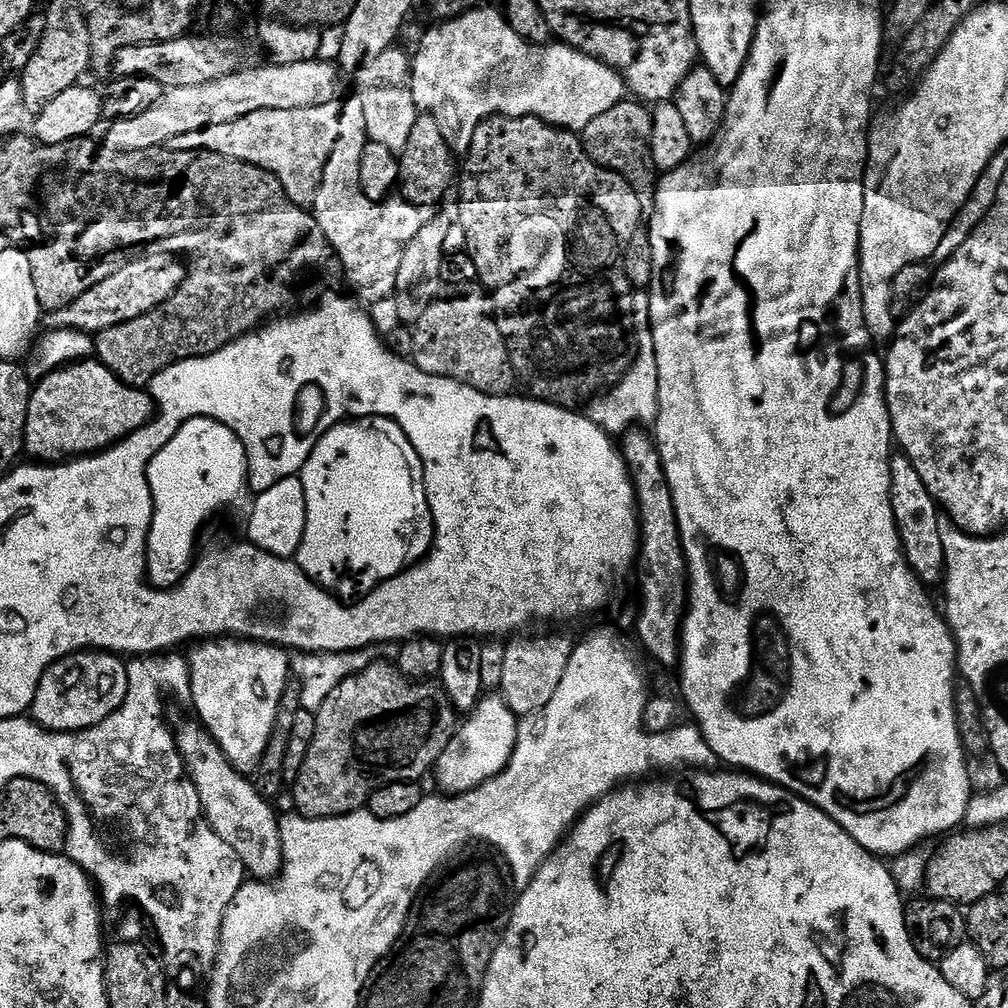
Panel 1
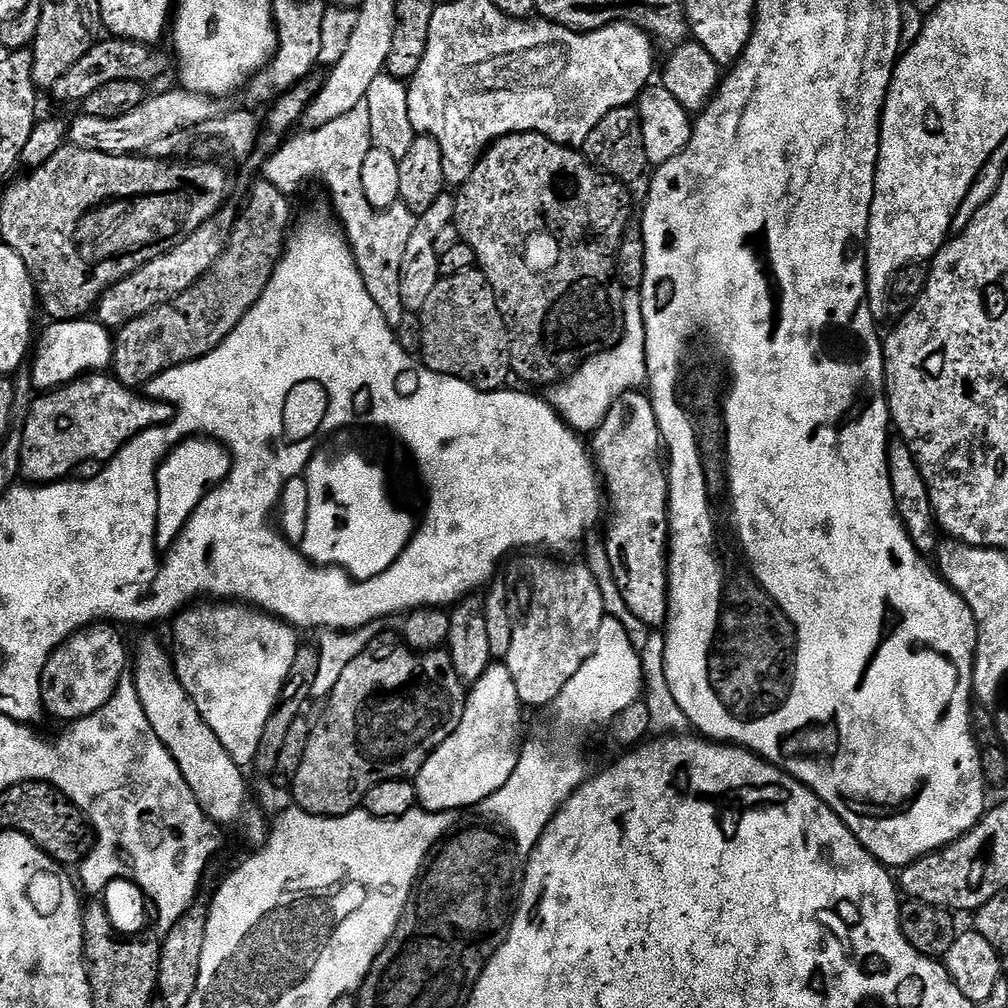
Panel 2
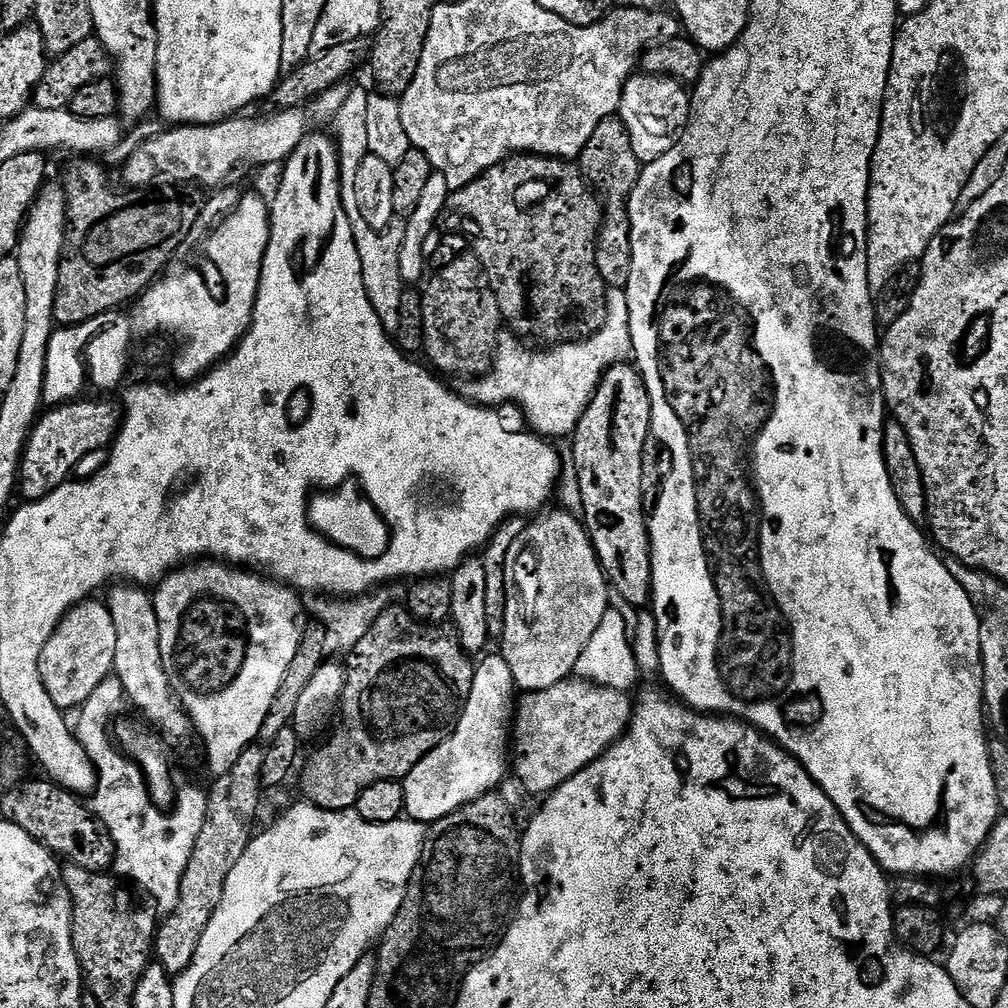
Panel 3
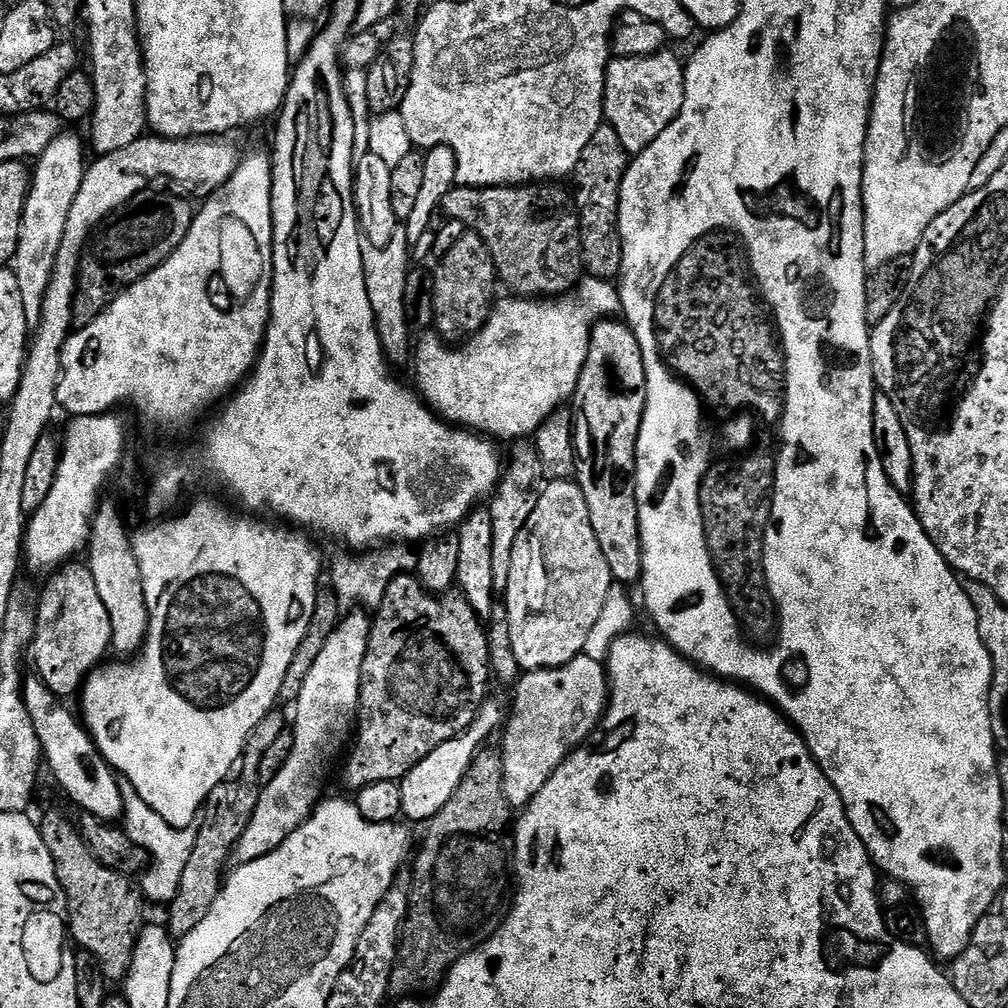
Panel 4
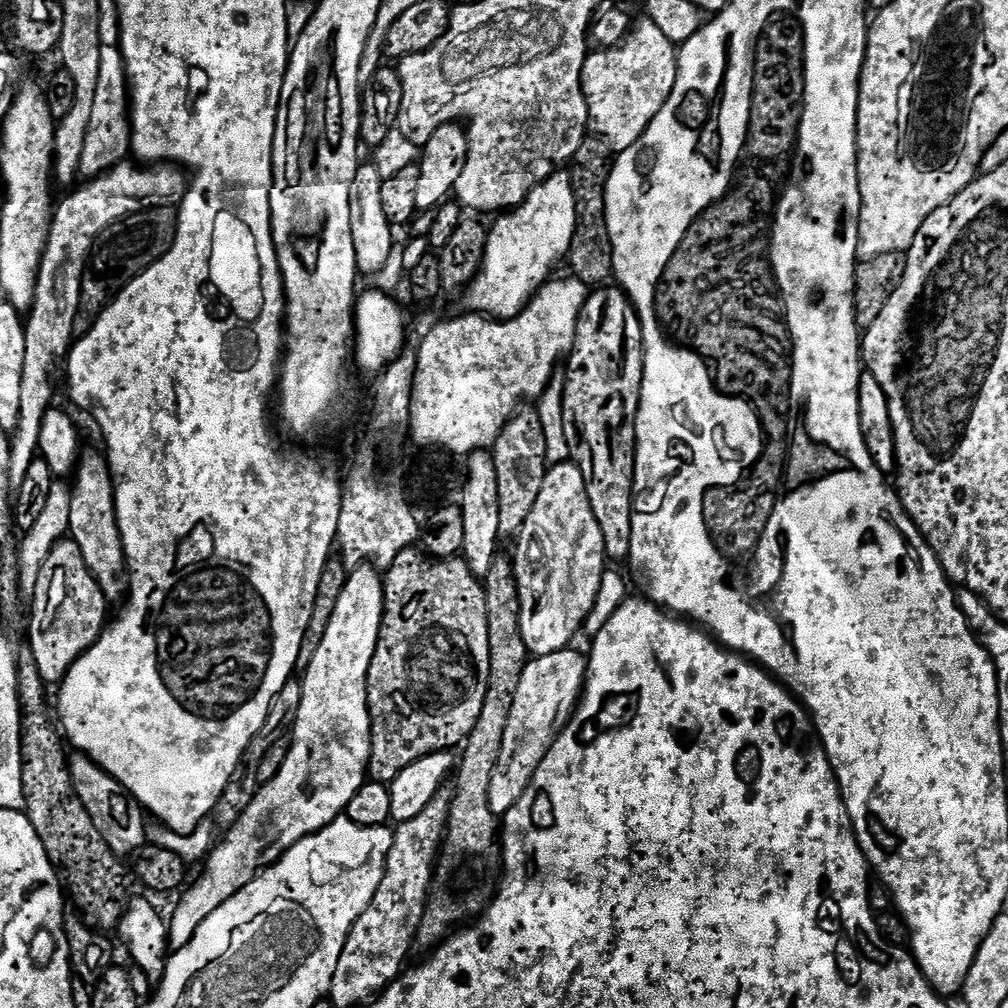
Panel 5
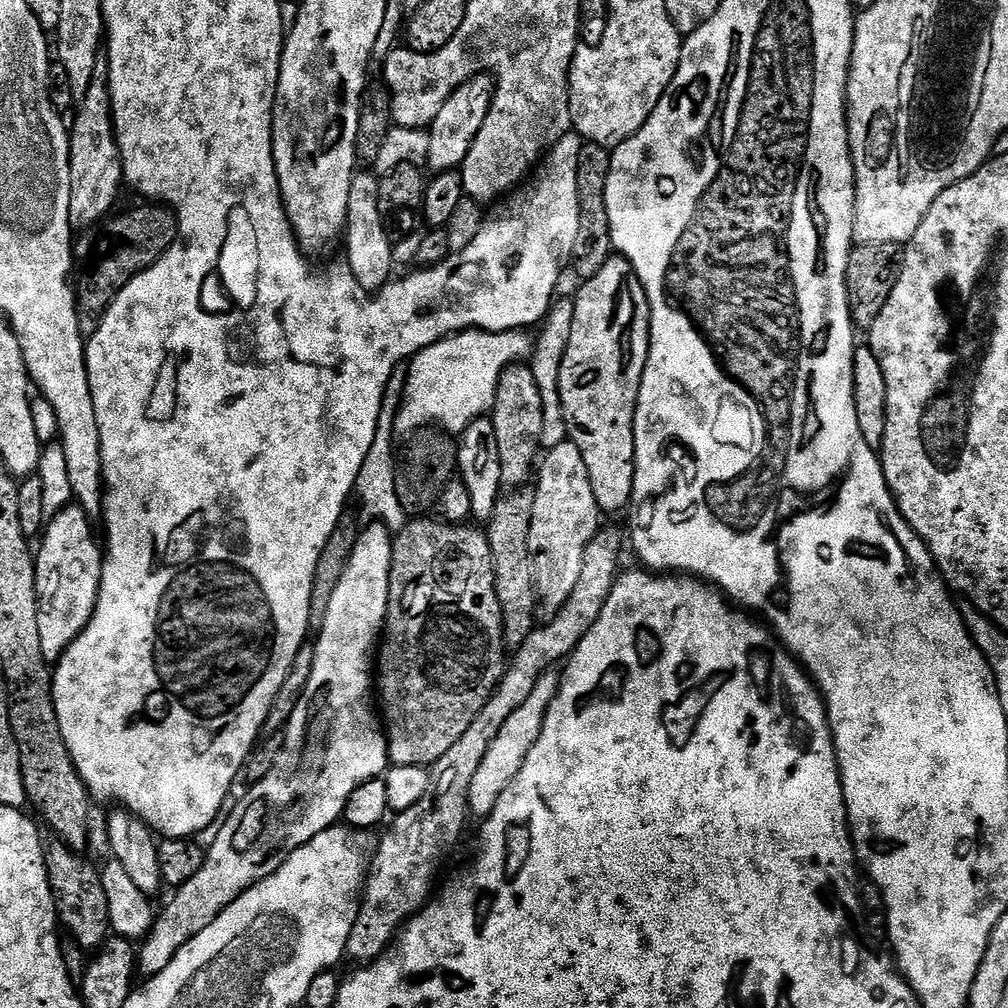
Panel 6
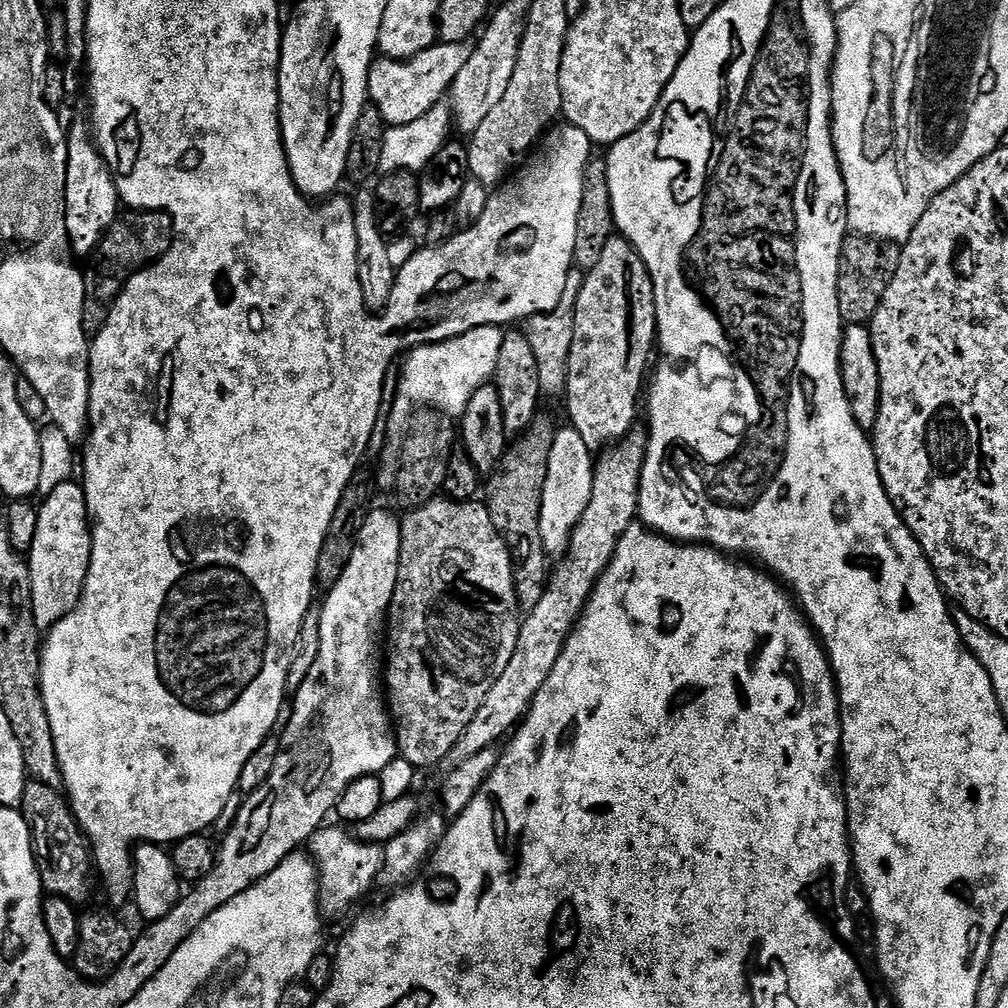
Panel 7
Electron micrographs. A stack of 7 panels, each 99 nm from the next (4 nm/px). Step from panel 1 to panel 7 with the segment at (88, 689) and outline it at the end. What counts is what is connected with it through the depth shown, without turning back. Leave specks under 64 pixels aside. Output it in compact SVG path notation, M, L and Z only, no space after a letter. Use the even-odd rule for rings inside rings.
M69 482L58 486L58 490L43 497L42 503L38 508L38 534L34 534L34 546L27 552L26 559L30 570L34 622L41 630L50 630L55 624L62 622L62 618L70 615L82 598L92 557L92 525L88 515L86 494L79 483Z

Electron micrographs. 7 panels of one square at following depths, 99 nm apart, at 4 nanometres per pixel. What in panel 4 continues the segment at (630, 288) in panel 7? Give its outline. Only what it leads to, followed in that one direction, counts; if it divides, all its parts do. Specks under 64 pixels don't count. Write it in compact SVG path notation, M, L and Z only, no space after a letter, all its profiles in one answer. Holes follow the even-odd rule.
M604 318L592 325L592 337L590 338L590 346L586 354L586 362L582 366L582 374L578 378L578 386L576 387L576 395L572 397L570 404L574 409L575 435L580 436L584 440L588 440L585 448L582 446L576 448L576 471L574 479L579 484L582 494L586 498L586 506L590 510L590 526L594 526L594 535L598 538L598 546L602 546L602 554L606 557L606 566L610 566L610 574L613 581L625 586L635 585L642 574L642 546L640 545L640 515L638 514L638 506L636 505L636 486L634 477L636 475L636 443L638 442L638 434L642 426L642 418L646 410L646 398L648 391L646 390L646 370L642 362L642 350L638 346L638 338L633 334L632 329L627 323L621 322L616 318Z

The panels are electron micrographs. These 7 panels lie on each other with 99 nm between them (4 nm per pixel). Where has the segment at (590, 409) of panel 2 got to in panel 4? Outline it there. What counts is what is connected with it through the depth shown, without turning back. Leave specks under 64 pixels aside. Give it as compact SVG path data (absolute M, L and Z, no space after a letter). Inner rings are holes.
M590 275L583 277L582 283L571 294L565 294L559 298L507 298L497 299L492 306L492 313L482 326L482 330L474 336L467 337L459 346L449 346L439 335L424 334L419 337L414 348L414 364L416 360L416 384L419 395L425 404L432 409L433 413L441 420L447 420L453 426L459 426L465 430L471 430L477 434L483 434L493 441L508 440L507 442L520 442L531 437L543 426L557 408L567 405L576 395L578 378L582 374L582 366L586 362L586 354L592 337L592 325L601 318L612 318L621 311L620 289L613 281L599 280Z

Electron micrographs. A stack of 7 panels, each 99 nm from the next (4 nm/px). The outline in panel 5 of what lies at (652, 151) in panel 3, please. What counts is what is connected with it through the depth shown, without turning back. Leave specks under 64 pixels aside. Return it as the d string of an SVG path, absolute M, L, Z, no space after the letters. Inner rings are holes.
M649 18L637 19L634 27L629 31L624 43L616 48L601 48L589 51L584 69L582 70L582 80L586 102L588 103L588 122L591 131L597 136L601 136L617 153L622 153L654 122L658 110L666 106L670 94L674 90L676 81L676 61L678 59L677 45L662 34L656 23Z

